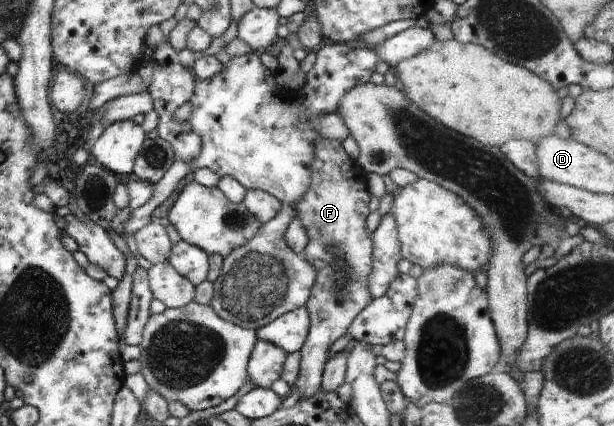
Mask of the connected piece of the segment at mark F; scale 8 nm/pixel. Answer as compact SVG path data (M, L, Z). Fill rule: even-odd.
M318 139L314 159L316 161L310 163L310 187L296 201L292 210L306 229L308 246L304 253L306 261L316 271L312 293L305 305L310 315L310 329L299 352L299 375L293 388L300 393L301 399L308 399L318 393L330 348L348 332L354 317L372 301L368 291L368 275L372 271L372 239L366 231L371 200L368 174L334 139Z

